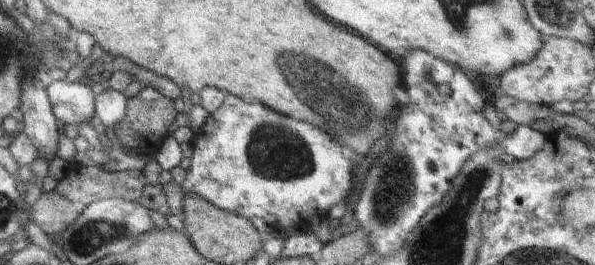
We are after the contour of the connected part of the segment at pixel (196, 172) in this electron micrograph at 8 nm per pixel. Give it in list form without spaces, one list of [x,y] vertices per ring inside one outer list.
[[[227,94],[222,105],[209,115],[204,126],[197,130],[190,143],[192,144],[191,166],[188,167],[186,179],[181,185],[184,195],[195,194],[223,211],[231,212],[248,220],[254,219],[254,217],[264,219],[268,226],[275,228],[276,232],[288,234],[291,231],[306,231],[310,229],[312,221],[326,221],[330,209],[339,205],[351,190],[352,177],[354,176],[353,159],[344,157],[342,143],[335,135],[328,134],[327,131],[322,131],[322,129],[309,125],[307,122],[295,121],[257,102],[246,102],[231,94]]]

